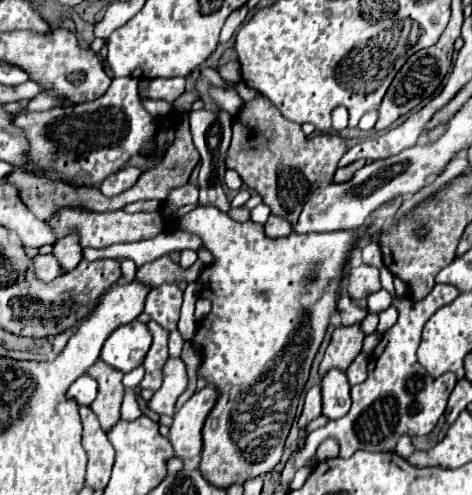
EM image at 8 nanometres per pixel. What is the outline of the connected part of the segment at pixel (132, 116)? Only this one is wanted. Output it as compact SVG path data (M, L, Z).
M114 78L108 92L102 94L100 98L92 100L92 102L82 102L82 104L70 104L70 106L56 106L56 108L50 108L50 110L44 110L44 112L26 112L26 114L20 114L14 118L14 124L24 128L24 134L28 136L28 160L32 160L32 166L38 168L38 170L32 170L32 168L20 168L24 172L32 172L32 174L38 174L38 176L44 176L44 178L50 178L50 180L56 180L56 182L66 182L66 184L72 184L72 186L100 186L110 174L116 174L118 170L124 168L124 164L132 158L132 156L138 156L140 152L150 152L152 150L152 136L156 136L156 128L158 128L158 122L154 116L150 116L142 104L140 104L140 96L138 96L138 80L136 78Z

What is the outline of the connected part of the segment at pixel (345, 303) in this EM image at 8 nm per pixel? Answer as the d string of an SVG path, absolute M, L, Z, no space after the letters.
M346 294L340 296L338 310L340 310L340 316L342 316L342 326L360 324L366 318L366 314L368 314L364 308L360 308L356 302L352 302Z

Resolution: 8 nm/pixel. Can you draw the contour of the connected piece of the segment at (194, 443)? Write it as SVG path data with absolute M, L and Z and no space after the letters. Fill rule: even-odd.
M206 386L200 392L196 392L176 414L170 426L170 444L174 448L174 456L186 460L194 458L202 450L202 424L208 412L212 410L218 394L216 388Z

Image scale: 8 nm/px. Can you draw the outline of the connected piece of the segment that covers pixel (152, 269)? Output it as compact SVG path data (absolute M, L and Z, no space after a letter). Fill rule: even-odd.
M160 256L148 264L144 264L138 272L136 272L136 280L140 280L142 284L150 286L150 288L158 288L162 284L180 284L182 280L196 282L200 270L204 268L202 260L196 260L190 268L182 268L180 264L172 262L170 256Z

